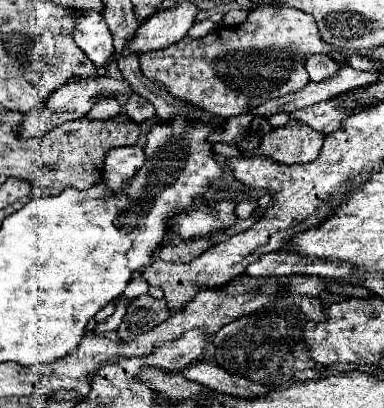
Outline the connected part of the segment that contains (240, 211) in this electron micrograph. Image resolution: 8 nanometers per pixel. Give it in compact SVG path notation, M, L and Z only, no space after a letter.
M257 200L239 202L239 204L237 204L237 216L239 216L239 220L245 220L245 218L249 218L257 206L259 206L259 204L257 204Z

